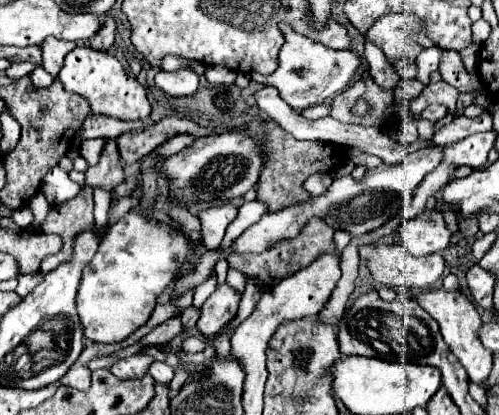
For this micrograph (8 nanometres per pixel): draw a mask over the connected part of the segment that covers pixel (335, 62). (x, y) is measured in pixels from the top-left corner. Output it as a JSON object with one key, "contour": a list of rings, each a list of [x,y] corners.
{"contour":[[[280,22],[278,26],[281,27],[285,37],[284,46],[278,54],[280,66],[274,74],[270,74],[270,78],[260,76],[258,80],[278,88],[280,96],[284,98],[284,102],[288,106],[292,106],[294,110],[304,110],[304,108],[322,104],[324,100],[332,98],[334,94],[342,92],[348,86],[348,82],[352,80],[352,76],[356,74],[356,70],[360,66],[360,58],[354,52],[330,50],[330,48],[326,48],[326,46],[306,38],[306,36],[294,34],[288,23]]]}

